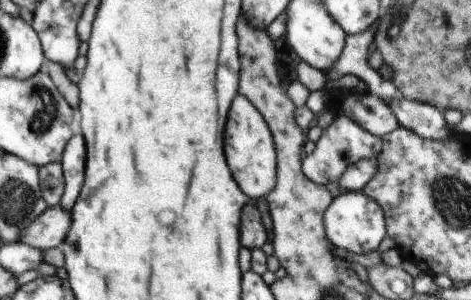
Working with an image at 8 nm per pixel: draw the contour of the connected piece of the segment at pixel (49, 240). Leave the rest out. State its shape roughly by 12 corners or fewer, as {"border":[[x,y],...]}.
{"border":[[58,203],[20,231],[20,242],[59,247],[72,223]]}

